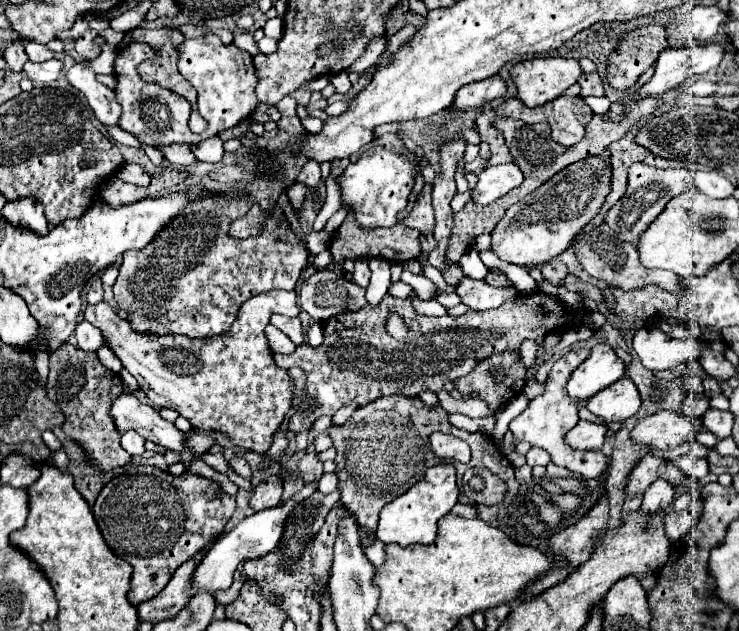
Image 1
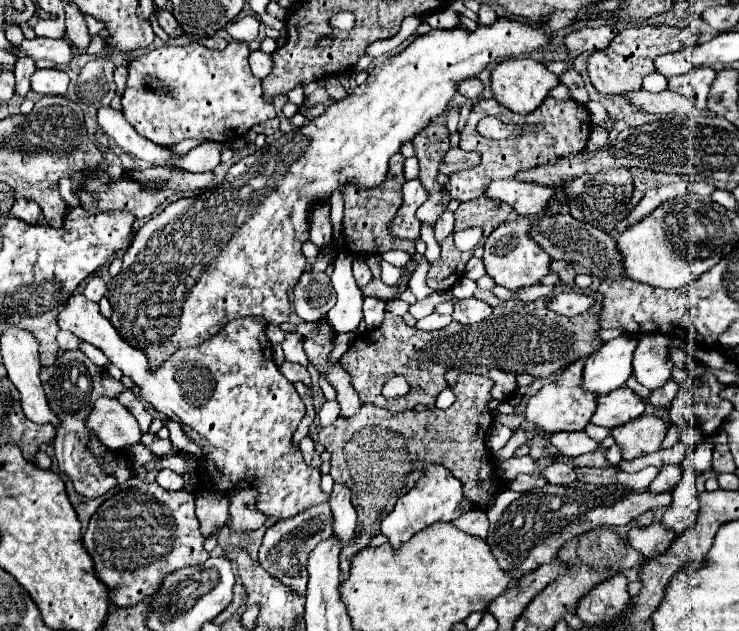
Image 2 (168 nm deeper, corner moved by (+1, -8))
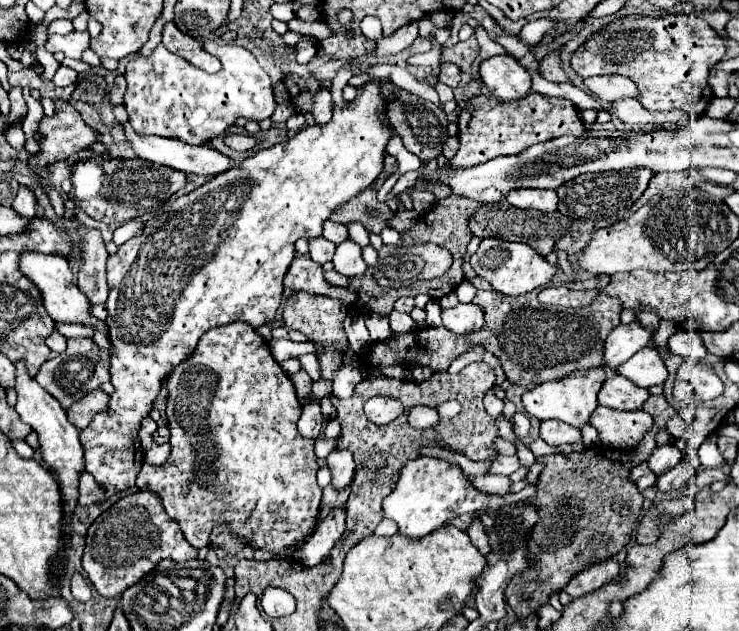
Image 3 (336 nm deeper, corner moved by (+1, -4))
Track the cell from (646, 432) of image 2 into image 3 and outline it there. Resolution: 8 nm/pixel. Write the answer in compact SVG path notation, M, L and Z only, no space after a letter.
M597 406L589 424L599 430L601 442L605 446L629 452L629 448L635 448L635 444L643 440L643 436L651 430L655 422L653 416L645 410L619 412L605 406Z

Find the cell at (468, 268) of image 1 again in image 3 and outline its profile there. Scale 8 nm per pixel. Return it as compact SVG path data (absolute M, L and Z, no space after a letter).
M463 280L463 282L455 288L455 292L457 292L457 296L459 296L459 302L471 302L473 296L475 296L475 292L477 292L477 288L473 288L473 284L471 284L469 280Z

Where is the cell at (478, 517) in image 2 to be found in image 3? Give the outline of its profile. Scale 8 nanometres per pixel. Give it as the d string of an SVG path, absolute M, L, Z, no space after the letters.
M473 516L473 522L471 522L471 526L467 528L467 534L469 534L471 542L473 542L483 554L487 554L487 552L491 550L491 548L489 548L489 542L487 542L487 536L485 536L485 532L483 532L483 522L481 522L479 516Z

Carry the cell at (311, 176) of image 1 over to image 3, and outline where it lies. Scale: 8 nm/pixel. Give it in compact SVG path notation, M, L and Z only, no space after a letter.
M319 236L319 238L311 238L309 240L309 256L311 260L315 260L317 264L325 264L333 258L335 254L335 244L329 242L327 238Z

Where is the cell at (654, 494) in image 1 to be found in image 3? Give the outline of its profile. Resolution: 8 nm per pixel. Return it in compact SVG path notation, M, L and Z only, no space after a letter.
M665 444L665 446L657 446L657 448L653 450L653 454L649 456L647 464L649 464L649 468L651 468L651 472L653 472L655 476L661 476L663 472L667 472L667 470L671 470L675 464L679 464L679 460L681 460L679 448L673 446L673 444Z

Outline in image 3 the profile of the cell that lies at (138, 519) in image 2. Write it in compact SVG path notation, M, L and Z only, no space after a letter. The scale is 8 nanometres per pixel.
M139 490L117 500L89 526L85 536L83 570L103 598L119 598L121 592L131 588L135 580L141 580L141 576L147 576L147 572L151 572L151 568L165 558L187 562L197 558L197 548L187 544L179 524L163 512L159 496L147 490Z

